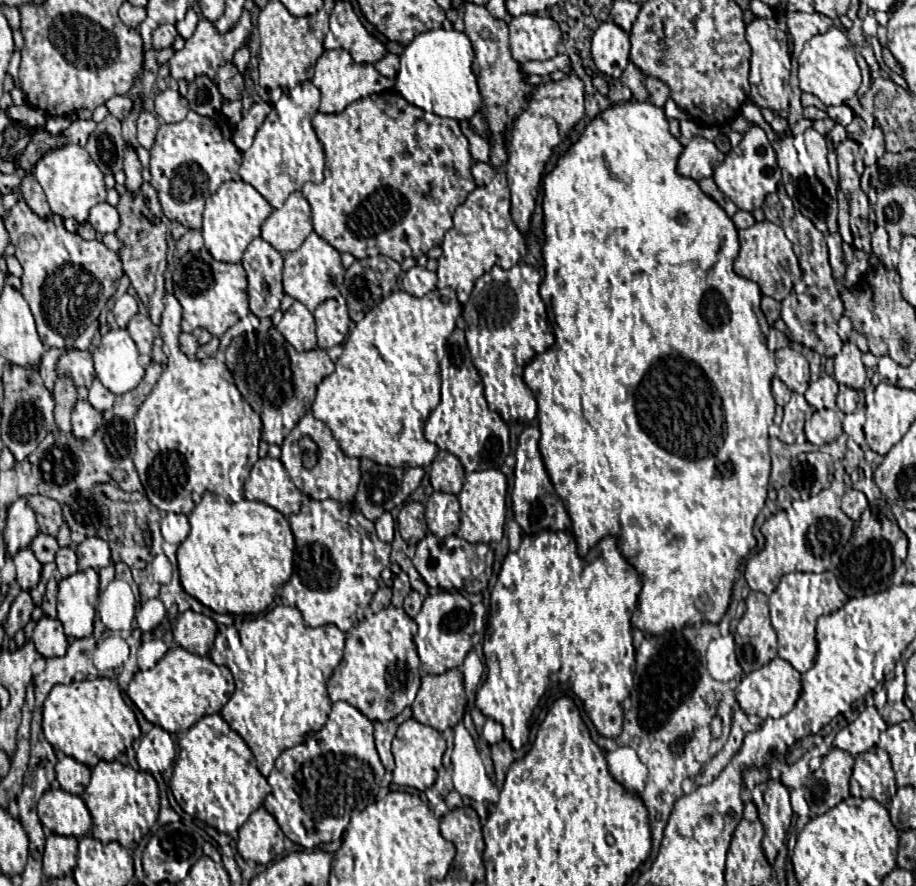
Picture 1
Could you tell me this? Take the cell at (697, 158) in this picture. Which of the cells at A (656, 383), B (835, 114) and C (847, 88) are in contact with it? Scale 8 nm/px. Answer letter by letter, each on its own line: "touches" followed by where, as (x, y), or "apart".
A: touches (676, 166)
B: apart
C: apart

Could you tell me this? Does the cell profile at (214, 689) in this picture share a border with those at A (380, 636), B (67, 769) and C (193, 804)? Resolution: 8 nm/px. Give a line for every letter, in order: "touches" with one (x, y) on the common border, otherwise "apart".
A: apart
B: apart
C: touches (198, 720)

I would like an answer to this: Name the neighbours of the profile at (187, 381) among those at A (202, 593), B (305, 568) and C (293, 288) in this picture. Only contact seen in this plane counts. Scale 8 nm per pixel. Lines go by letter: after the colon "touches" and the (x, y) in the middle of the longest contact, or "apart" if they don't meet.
A: touches (216, 495)
B: apart
C: apart

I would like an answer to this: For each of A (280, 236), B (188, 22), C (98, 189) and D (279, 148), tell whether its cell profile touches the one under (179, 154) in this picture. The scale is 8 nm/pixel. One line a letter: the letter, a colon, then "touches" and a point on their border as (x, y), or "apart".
A: apart
B: apart
C: apart
D: touches (239, 165)

